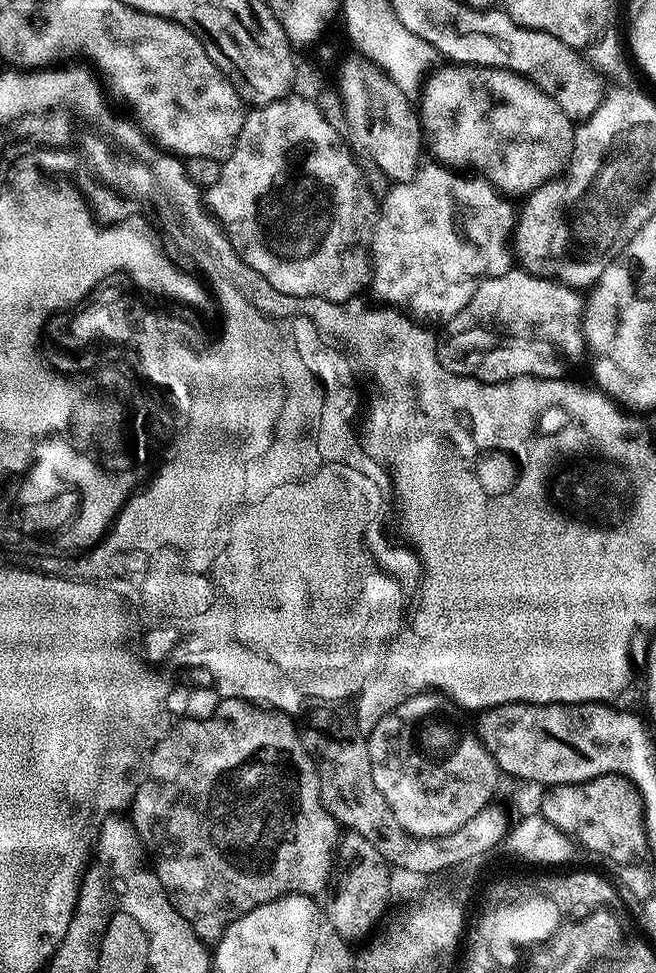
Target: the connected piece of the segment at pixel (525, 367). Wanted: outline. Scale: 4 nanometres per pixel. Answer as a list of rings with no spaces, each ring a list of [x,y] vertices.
[[[513,266],[506,274],[481,280],[466,306],[462,306],[443,325],[444,331],[439,333],[438,339],[448,342],[448,350],[452,354],[456,350],[470,350],[470,356],[494,358],[494,378],[490,378],[490,384],[496,384],[496,378],[512,380],[516,376],[538,376],[541,380],[564,378],[586,356],[584,302],[585,297],[570,285],[562,284],[555,278],[537,276],[520,266]]]

